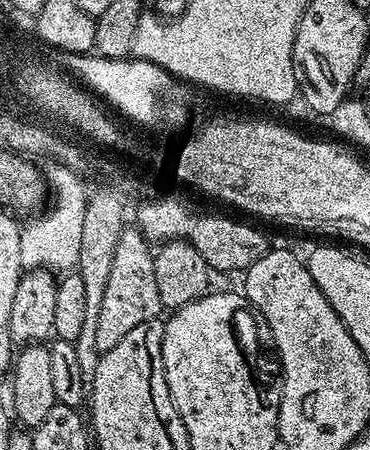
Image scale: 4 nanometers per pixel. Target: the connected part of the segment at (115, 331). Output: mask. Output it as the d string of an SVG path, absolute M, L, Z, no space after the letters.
M137 227L122 229L101 301L101 314L98 315L96 348L101 354L113 350L113 346L117 346L117 342L121 342L121 338L133 330L133 326L154 320L164 311L161 294L157 294L157 278L153 278L153 252L147 247L148 241Z

